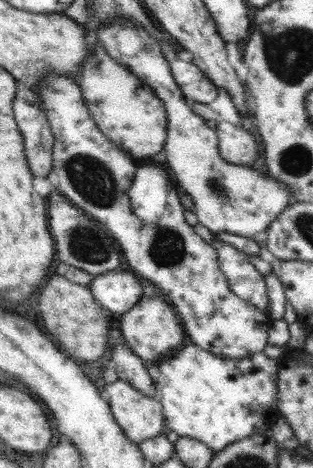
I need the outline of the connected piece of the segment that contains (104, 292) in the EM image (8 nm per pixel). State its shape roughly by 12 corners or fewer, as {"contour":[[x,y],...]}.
{"contour":[[123,269],[93,276],[88,288],[107,313],[126,313],[147,294]]}

